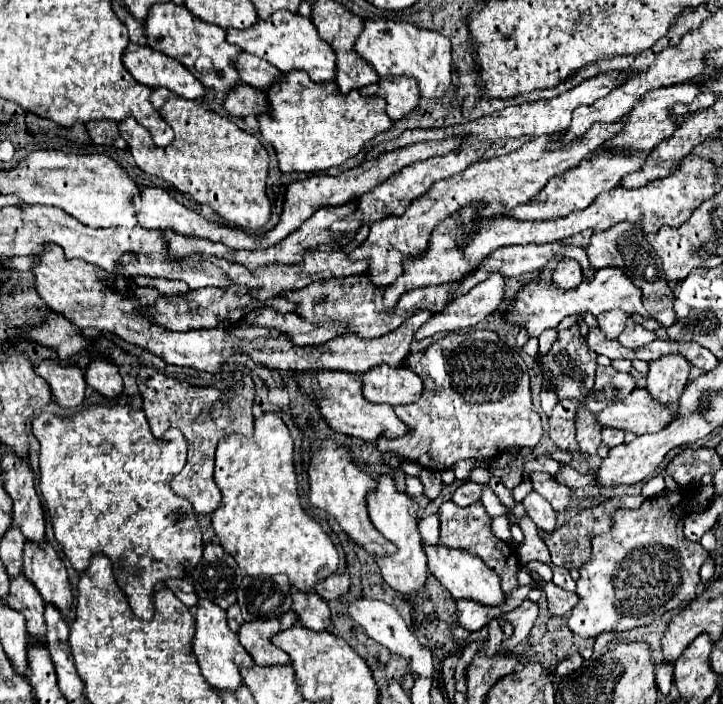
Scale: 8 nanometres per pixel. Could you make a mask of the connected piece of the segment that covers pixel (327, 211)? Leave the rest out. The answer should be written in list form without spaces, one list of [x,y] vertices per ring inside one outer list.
[[[357,199],[345,203],[345,205],[337,205],[337,207],[321,207],[317,213],[311,215],[311,219],[307,219],[297,231],[293,231],[291,235],[287,235],[281,243],[269,247],[269,249],[253,249],[253,251],[245,251],[245,249],[239,249],[239,251],[227,251],[225,253],[225,259],[229,263],[239,263],[243,267],[247,267],[251,273],[257,269],[257,267],[267,267],[267,265],[273,265],[273,263],[285,263],[285,265],[297,265],[297,263],[303,263],[303,255],[309,251],[309,249],[315,249],[315,251],[333,251],[337,247],[343,247],[347,243],[351,243],[357,235],[357,231],[351,231],[351,233],[341,233],[341,231],[333,231],[331,225],[335,221],[341,221],[345,219],[347,215],[353,213],[353,209],[357,209]]]

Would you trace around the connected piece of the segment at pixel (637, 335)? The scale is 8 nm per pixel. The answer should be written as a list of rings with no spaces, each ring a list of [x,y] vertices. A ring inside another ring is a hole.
[[[633,319],[627,321],[627,327],[623,329],[623,333],[617,337],[617,341],[623,345],[623,347],[633,347],[633,349],[639,349],[639,347],[645,347],[647,343],[655,341],[657,335],[653,331],[647,331],[645,327],[641,327],[639,323],[635,323]]]

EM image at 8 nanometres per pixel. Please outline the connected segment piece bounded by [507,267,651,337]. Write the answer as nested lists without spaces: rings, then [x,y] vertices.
[[[605,267],[599,269],[595,273],[593,281],[585,281],[569,291],[561,291],[559,287],[547,285],[547,283],[529,283],[525,285],[517,297],[515,303],[511,307],[507,307],[507,321],[515,323],[523,329],[529,331],[531,337],[539,337],[543,329],[547,327],[557,327],[561,323],[561,319],[565,319],[567,315],[599,315],[605,311],[613,311],[613,309],[621,309],[627,315],[641,315],[643,319],[649,319],[651,315],[643,309],[643,297],[641,297],[641,289],[619,269],[619,267]]]

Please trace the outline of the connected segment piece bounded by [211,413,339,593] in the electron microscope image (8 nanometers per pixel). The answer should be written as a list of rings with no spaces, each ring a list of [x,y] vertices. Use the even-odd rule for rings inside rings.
[[[265,413],[255,419],[253,437],[227,435],[219,441],[215,453],[215,483],[223,493],[221,505],[213,511],[213,529],[221,541],[221,547],[237,561],[237,565],[251,577],[285,573],[299,591],[311,593],[319,581],[325,581],[339,567],[339,555],[317,521],[307,517],[299,503],[297,473],[293,461],[293,437],[285,425],[281,413]]]

